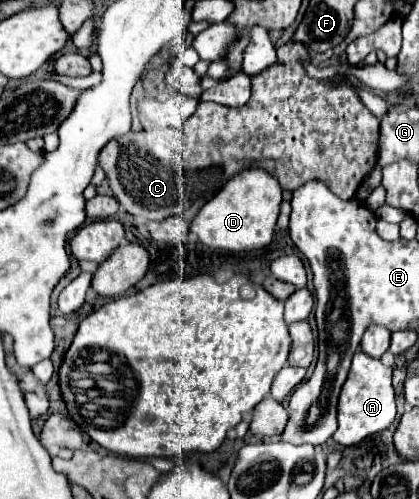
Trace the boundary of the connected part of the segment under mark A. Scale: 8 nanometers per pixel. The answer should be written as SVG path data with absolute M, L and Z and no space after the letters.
M357 352L353 356L349 376L339 396L339 406L337 406L339 428L335 430L333 440L341 446L353 446L365 440L367 436L389 428L393 420L395 420L395 394L391 386L391 368L385 366L381 360Z

